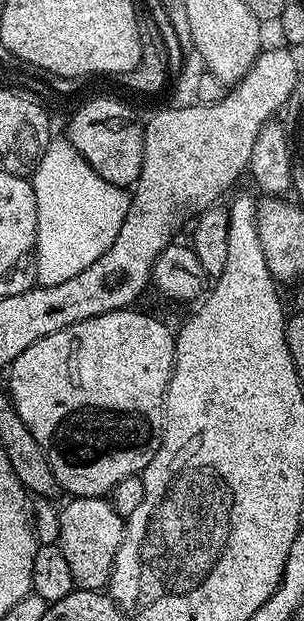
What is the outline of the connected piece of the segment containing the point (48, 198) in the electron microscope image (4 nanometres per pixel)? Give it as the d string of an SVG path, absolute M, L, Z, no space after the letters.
M52 138L51 144L45 149L41 161L36 165L31 187L35 191L37 205L37 233L35 234L35 278L38 286L61 285L61 281L69 281L69 277L77 277L81 269L93 265L109 245L121 233L121 225L127 216L131 204L131 196L126 190L101 177L92 169L85 157L77 153L72 143L66 138Z

